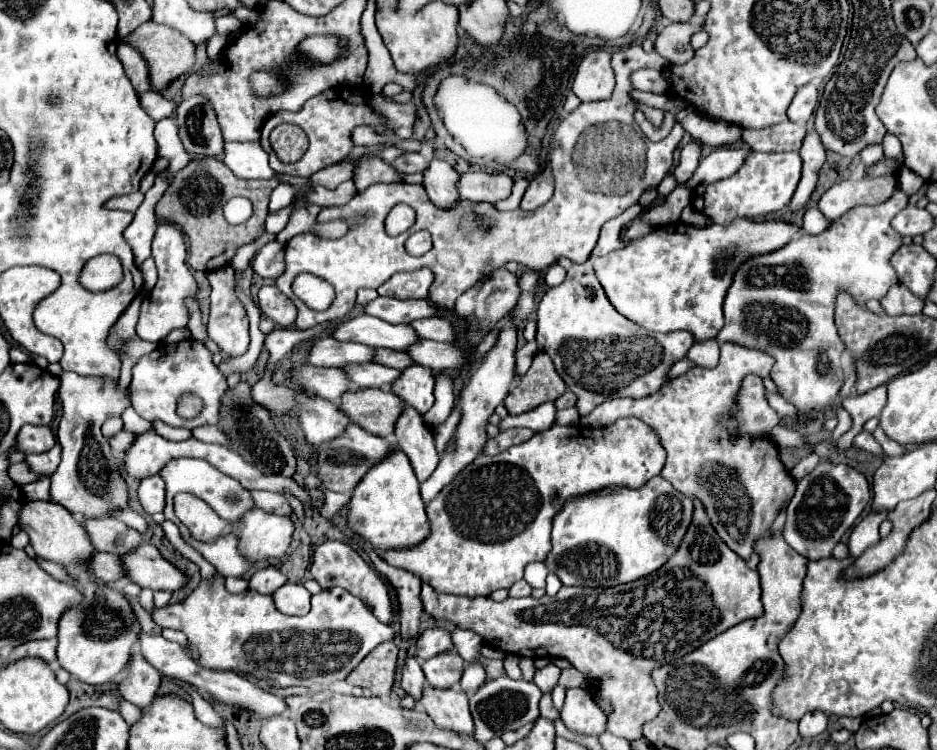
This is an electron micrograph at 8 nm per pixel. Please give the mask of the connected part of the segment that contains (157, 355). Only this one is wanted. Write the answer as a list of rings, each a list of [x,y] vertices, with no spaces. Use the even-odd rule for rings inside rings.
[[[183,340],[179,344],[161,344],[157,350],[143,356],[133,368],[131,386],[133,386],[131,406],[141,418],[149,422],[161,420],[169,426],[183,426],[183,428],[215,426],[219,422],[221,398],[227,390],[227,382],[213,364],[211,352],[195,340]],[[185,390],[197,394],[205,404],[203,412],[193,420],[185,420],[177,414],[177,400]]]

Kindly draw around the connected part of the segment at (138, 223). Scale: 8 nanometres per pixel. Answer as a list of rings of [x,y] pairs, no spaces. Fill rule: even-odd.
[[[157,178],[155,186],[145,194],[143,204],[137,208],[135,220],[125,230],[125,240],[135,254],[137,266],[151,256],[151,242],[153,242],[153,234],[155,234],[157,224],[159,224],[153,208],[157,204],[157,200],[163,196],[165,188],[167,188],[167,178]]]

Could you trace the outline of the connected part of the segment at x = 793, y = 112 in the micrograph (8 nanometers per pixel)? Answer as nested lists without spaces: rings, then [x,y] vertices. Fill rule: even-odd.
[[[815,84],[803,86],[801,90],[797,90],[793,102],[789,104],[787,118],[795,124],[805,124],[817,106],[817,98],[819,98],[819,90]]]

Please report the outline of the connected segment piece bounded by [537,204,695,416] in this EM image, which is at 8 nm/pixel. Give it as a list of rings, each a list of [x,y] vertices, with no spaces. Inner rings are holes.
[[[633,204],[621,216],[605,222],[599,242],[587,262],[575,264],[567,258],[559,258],[557,262],[567,270],[567,278],[561,286],[551,288],[537,308],[537,346],[551,356],[557,374],[577,396],[575,406],[581,416],[587,416],[595,406],[611,398],[643,398],[655,394],[669,382],[671,366],[677,360],[685,358],[695,342],[693,334],[689,334],[687,330],[659,334],[649,332],[635,322],[629,322],[611,306],[611,302],[603,294],[601,284],[597,282],[593,262],[599,256],[623,246],[621,232],[637,216],[641,216],[641,212],[643,206]]]

